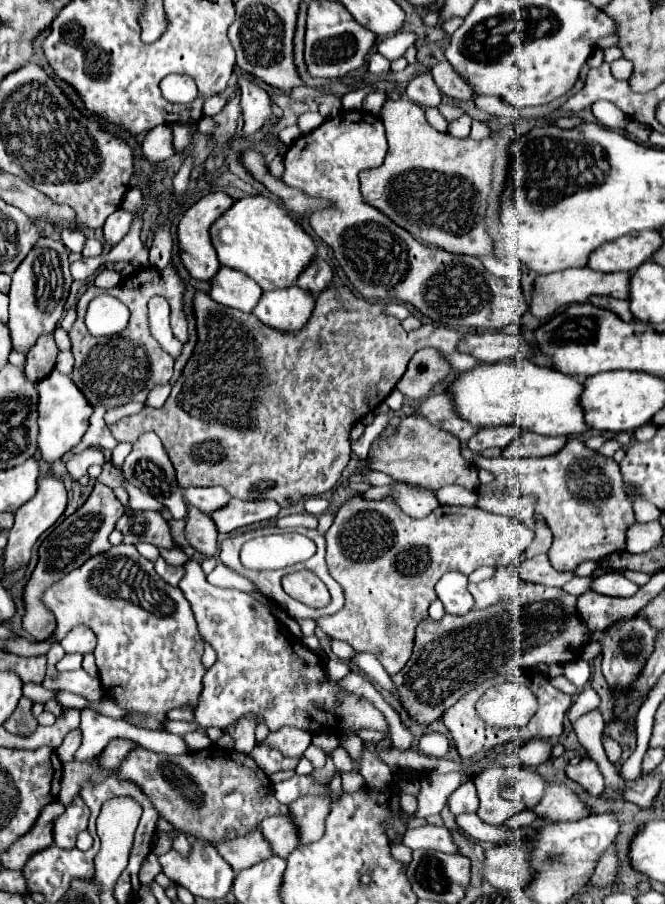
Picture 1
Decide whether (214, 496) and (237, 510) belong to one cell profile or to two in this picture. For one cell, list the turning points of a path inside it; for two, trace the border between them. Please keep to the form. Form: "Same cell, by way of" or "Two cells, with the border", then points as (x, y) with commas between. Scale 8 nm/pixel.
Two cells, with the border (208, 514), (220, 510), (220, 507), (227, 506), (227, 504), (231, 502), (231, 498)

